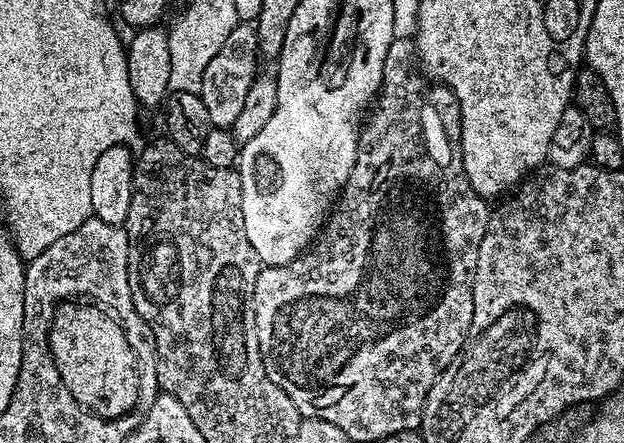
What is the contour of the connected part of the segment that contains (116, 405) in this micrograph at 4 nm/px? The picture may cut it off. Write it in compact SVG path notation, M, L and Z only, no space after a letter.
M63 302L56 308L50 325L50 351L62 382L80 406L107 420L114 420L132 412L138 406L136 403L141 389L139 375L136 371L135 353L126 331L121 329L120 325L118 320L110 318L100 306L67 302Z

